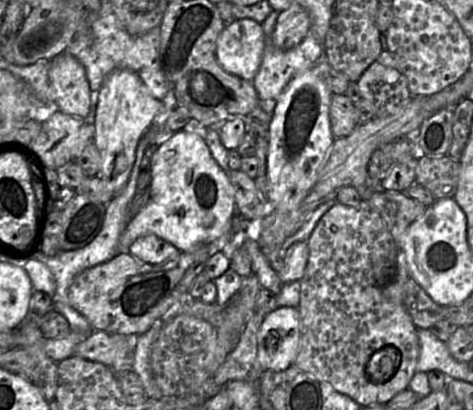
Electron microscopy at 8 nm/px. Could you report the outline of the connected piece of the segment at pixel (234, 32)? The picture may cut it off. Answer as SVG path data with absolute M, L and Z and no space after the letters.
M249 18L226 24L216 41L216 59L226 72L252 81L264 52L262 24Z

